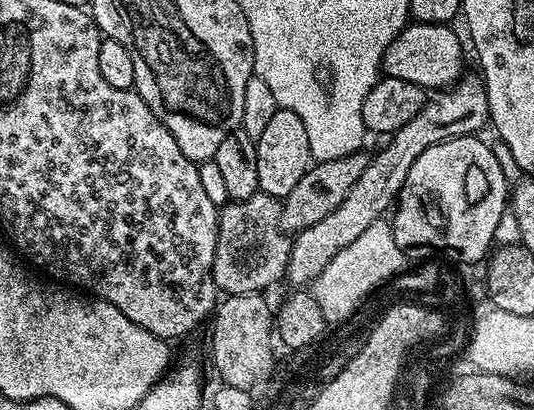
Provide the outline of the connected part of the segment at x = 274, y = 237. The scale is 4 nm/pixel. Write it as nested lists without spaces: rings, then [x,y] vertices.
[[[263,191],[243,202],[230,201],[220,209],[217,248],[214,249],[213,278],[224,295],[264,293],[286,277],[292,239],[280,229],[280,199]]]

